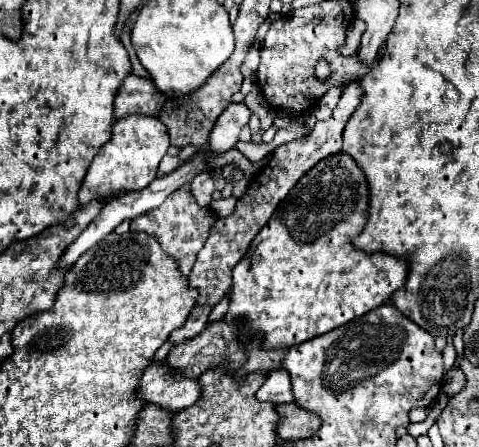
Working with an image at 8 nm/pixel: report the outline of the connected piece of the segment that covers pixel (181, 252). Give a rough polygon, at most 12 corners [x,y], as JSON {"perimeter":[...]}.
{"perimeter":[[183,187],[133,219],[187,277],[217,217]]}

